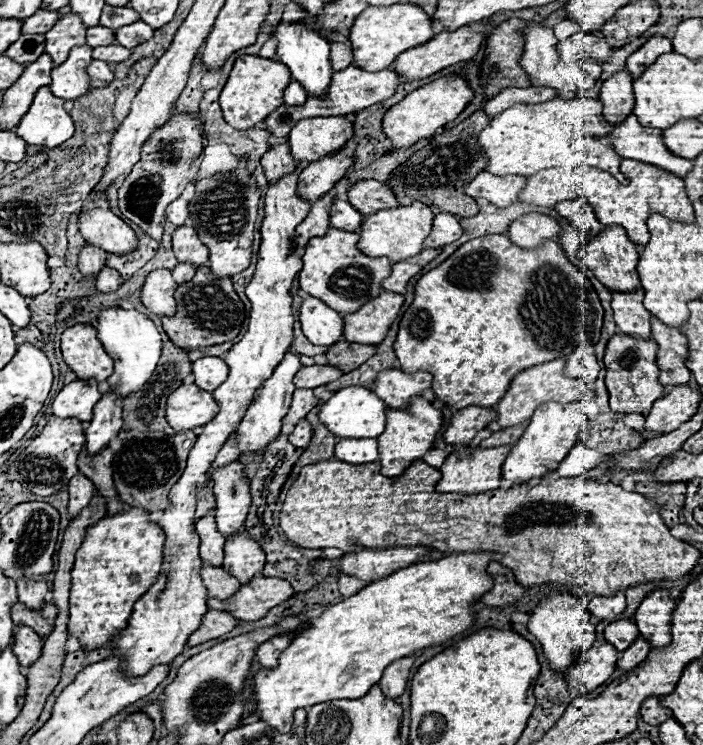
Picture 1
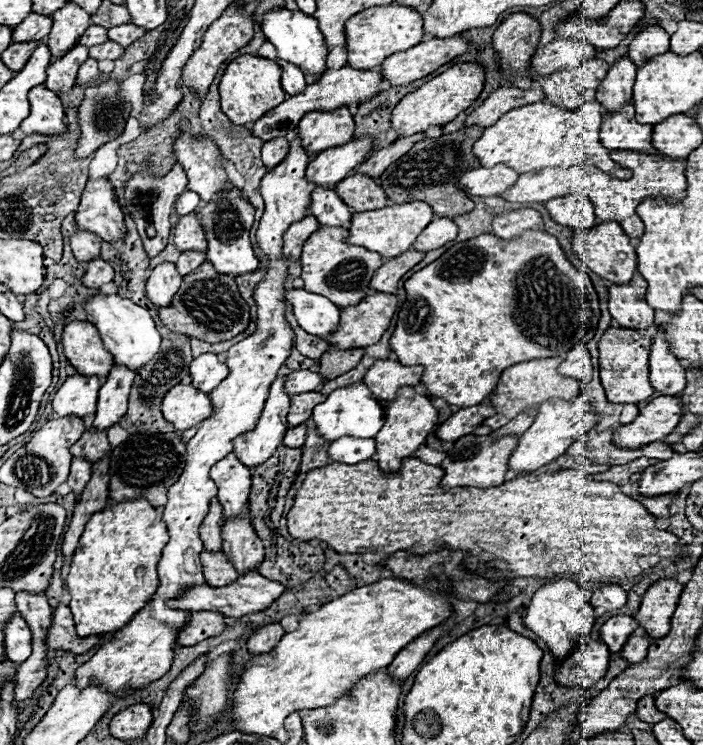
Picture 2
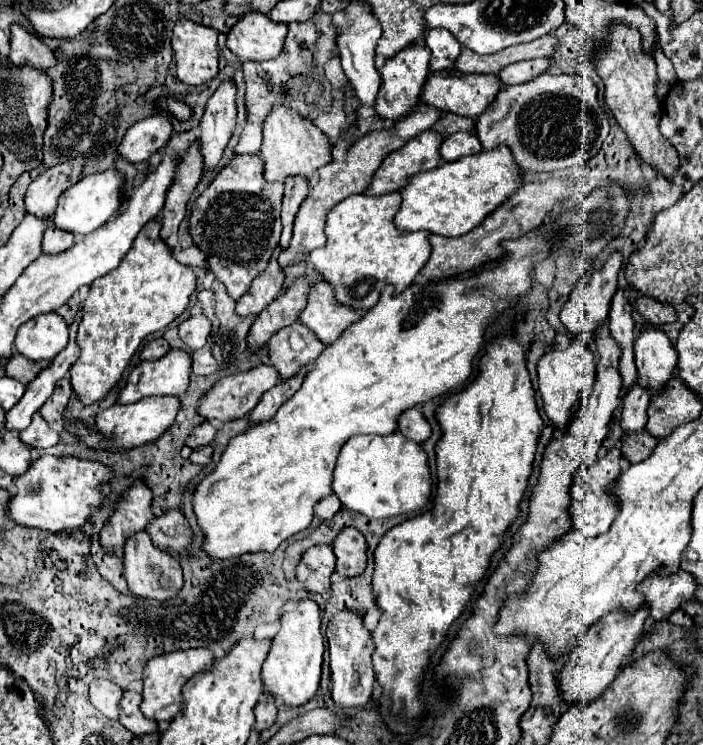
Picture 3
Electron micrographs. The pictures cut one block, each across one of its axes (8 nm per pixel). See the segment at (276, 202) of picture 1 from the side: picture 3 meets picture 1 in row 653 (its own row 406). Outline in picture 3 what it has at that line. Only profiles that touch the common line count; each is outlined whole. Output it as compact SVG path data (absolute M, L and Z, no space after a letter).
M150 396L142 398L134 404L114 404L112 408L100 412L96 416L96 428L114 440L118 450L130 450L134 446L142 446L166 432L166 428L174 422L180 410L180 400L176 396Z

